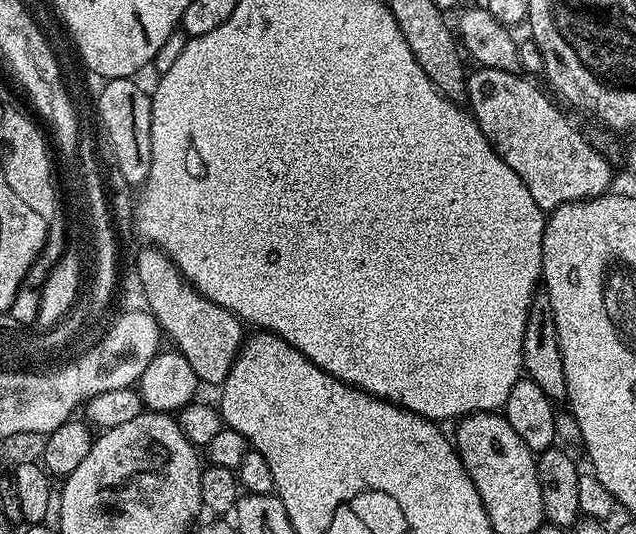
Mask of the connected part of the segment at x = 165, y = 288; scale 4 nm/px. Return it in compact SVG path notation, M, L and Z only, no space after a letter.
M153 245L145 247L137 255L137 275L143 283L143 293L148 303L146 304L148 310L158 321L162 332L168 338L170 336L173 339L174 343L172 344L176 347L176 350L190 362L191 369L195 370L200 382L204 384L205 382L211 383L214 387L224 383L227 373L230 372L231 365L241 350L241 344L245 340L245 332L243 333L245 327L242 320L231 314L229 310L223 309L222 306L215 305L205 295L201 295L194 290L192 283L185 278L164 251Z

